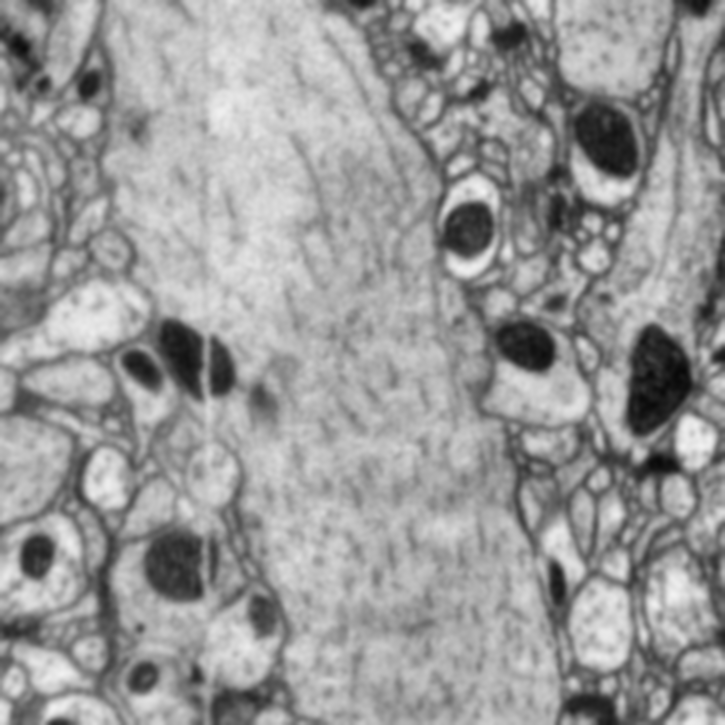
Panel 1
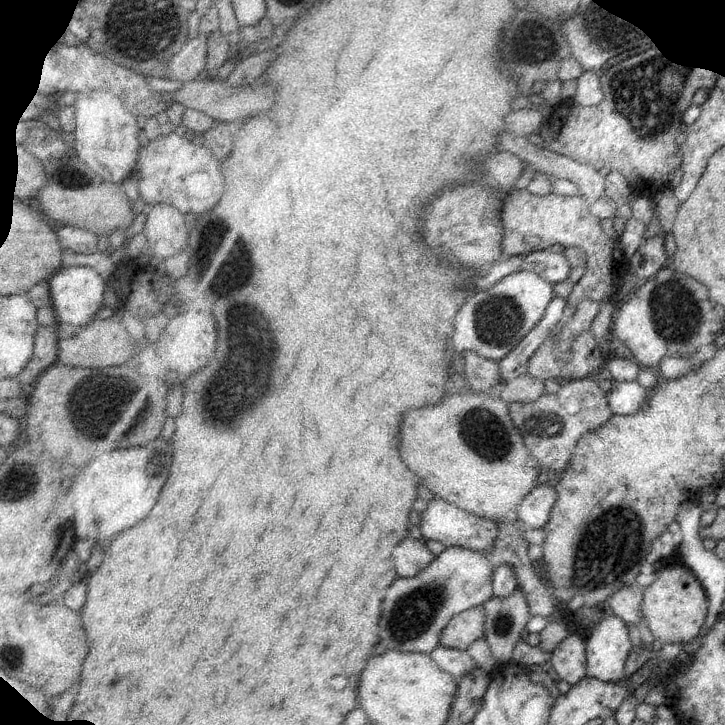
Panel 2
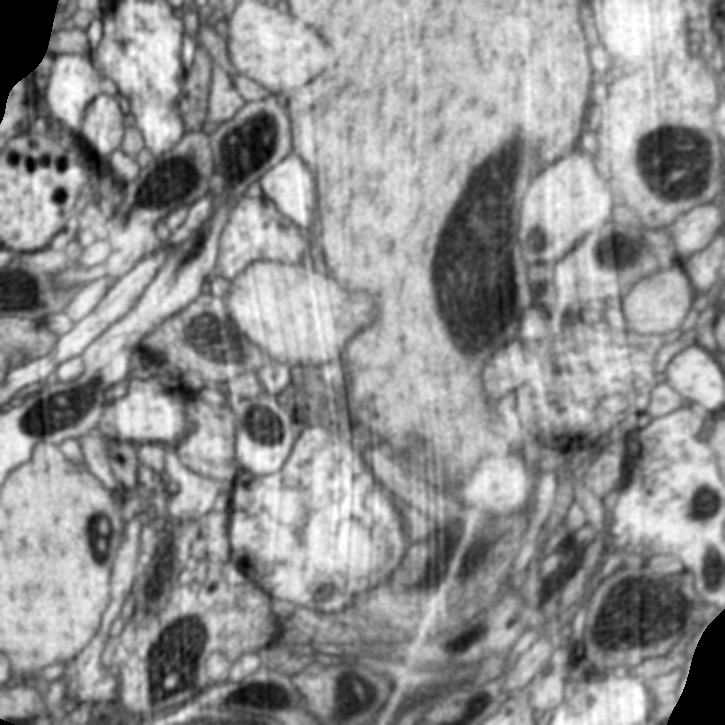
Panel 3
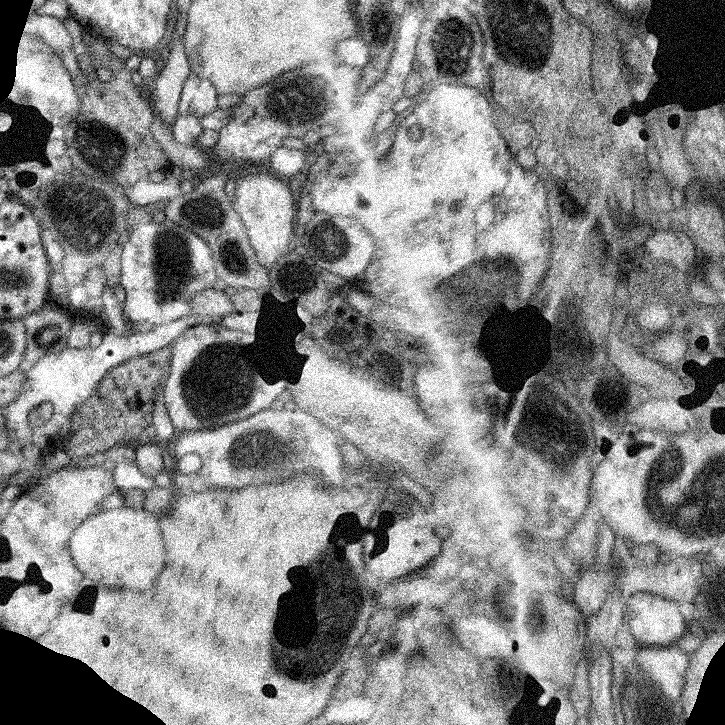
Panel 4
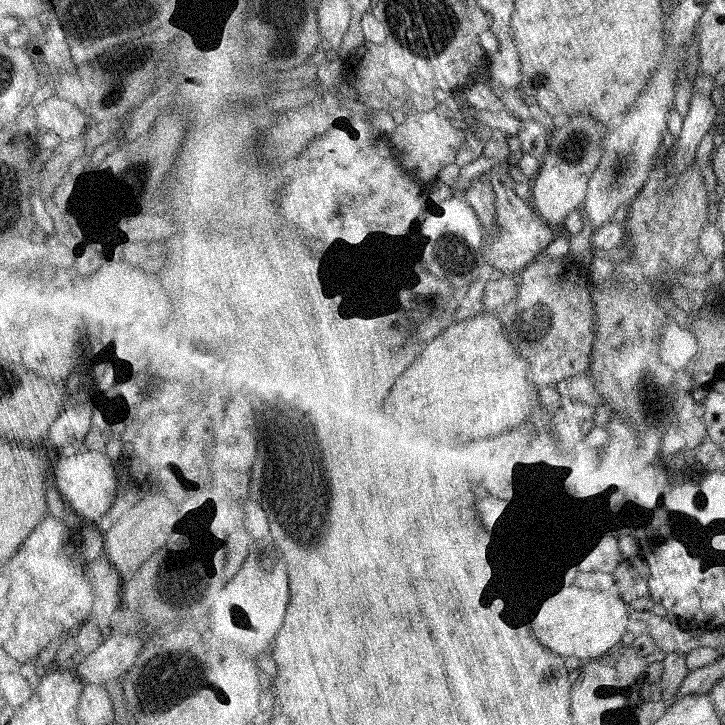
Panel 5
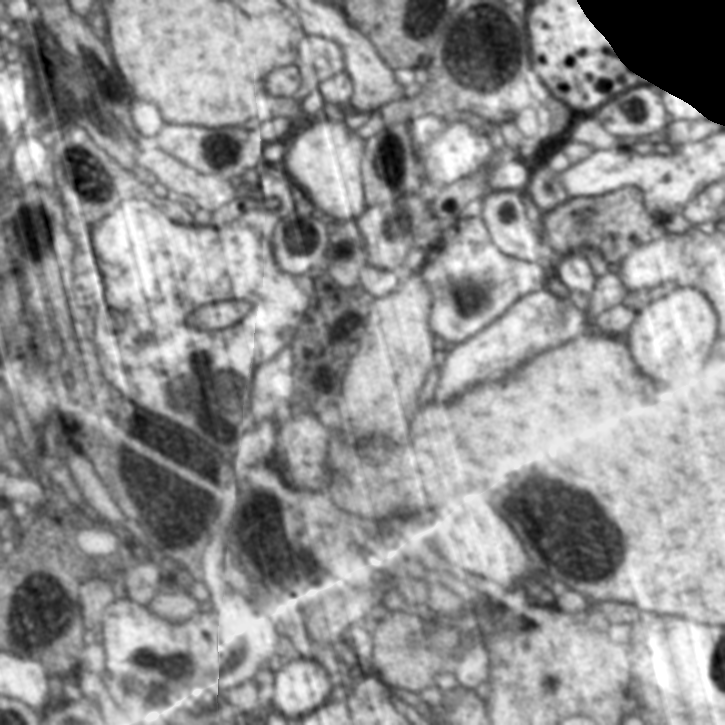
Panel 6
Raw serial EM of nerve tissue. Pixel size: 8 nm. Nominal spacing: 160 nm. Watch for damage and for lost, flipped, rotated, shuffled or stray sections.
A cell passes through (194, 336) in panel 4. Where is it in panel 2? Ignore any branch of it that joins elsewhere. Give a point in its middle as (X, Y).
(446, 523)

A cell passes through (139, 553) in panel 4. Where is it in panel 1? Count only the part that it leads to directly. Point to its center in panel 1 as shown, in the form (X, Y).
(602, 630)

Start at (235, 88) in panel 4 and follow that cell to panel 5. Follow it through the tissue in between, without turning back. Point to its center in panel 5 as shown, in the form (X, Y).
(588, 6)

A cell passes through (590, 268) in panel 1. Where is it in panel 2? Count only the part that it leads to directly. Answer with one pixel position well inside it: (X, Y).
(626, 399)

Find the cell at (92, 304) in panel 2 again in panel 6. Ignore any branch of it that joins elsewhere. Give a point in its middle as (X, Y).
(301, 686)

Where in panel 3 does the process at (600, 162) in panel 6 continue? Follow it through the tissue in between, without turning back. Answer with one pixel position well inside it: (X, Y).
(140, 46)

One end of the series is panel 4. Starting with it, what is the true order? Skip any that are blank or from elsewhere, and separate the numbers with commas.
4, 6, 3, 5, 2, 1

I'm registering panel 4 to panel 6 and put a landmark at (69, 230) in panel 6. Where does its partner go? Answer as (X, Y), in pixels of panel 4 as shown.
(501, 68)

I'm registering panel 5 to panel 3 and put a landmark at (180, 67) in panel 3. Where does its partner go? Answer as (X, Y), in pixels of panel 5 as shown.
(651, 574)

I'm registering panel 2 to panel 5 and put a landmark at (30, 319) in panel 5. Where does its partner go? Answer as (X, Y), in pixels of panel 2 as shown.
(111, 135)

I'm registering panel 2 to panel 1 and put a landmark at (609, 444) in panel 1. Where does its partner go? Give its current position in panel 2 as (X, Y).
(533, 583)

